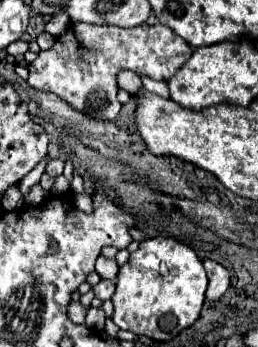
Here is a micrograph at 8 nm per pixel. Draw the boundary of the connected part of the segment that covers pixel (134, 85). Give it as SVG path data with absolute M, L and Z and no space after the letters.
M122 70L122 72L118 74L118 86L124 88L126 92L134 94L138 88L142 88L142 82L140 82L140 76L138 76L138 74L132 74L132 72L128 72L128 70Z

